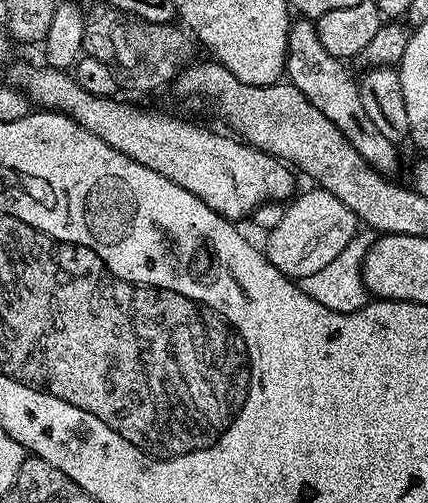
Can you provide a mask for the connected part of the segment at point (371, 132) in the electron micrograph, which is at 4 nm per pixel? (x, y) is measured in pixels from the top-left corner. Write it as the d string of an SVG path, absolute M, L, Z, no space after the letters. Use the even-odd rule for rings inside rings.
M300 17L289 26L288 48L284 70L287 82L294 84L303 95L330 121L334 121L337 129L344 134L346 141L358 149L358 153L369 163L374 170L385 177L395 176L395 171L400 167L400 151L395 142L387 139L385 134L370 121L365 106L362 105L360 84L357 76L348 75L349 64L343 59L326 53L322 41L318 41L316 24L307 17Z

